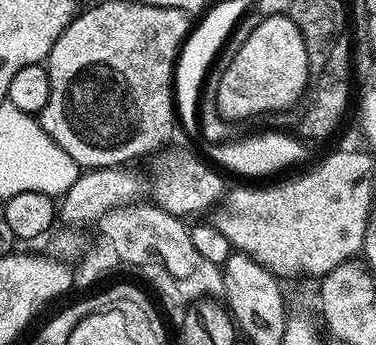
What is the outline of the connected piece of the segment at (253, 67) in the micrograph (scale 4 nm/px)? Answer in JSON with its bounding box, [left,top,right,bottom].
[218,17,308,122]

